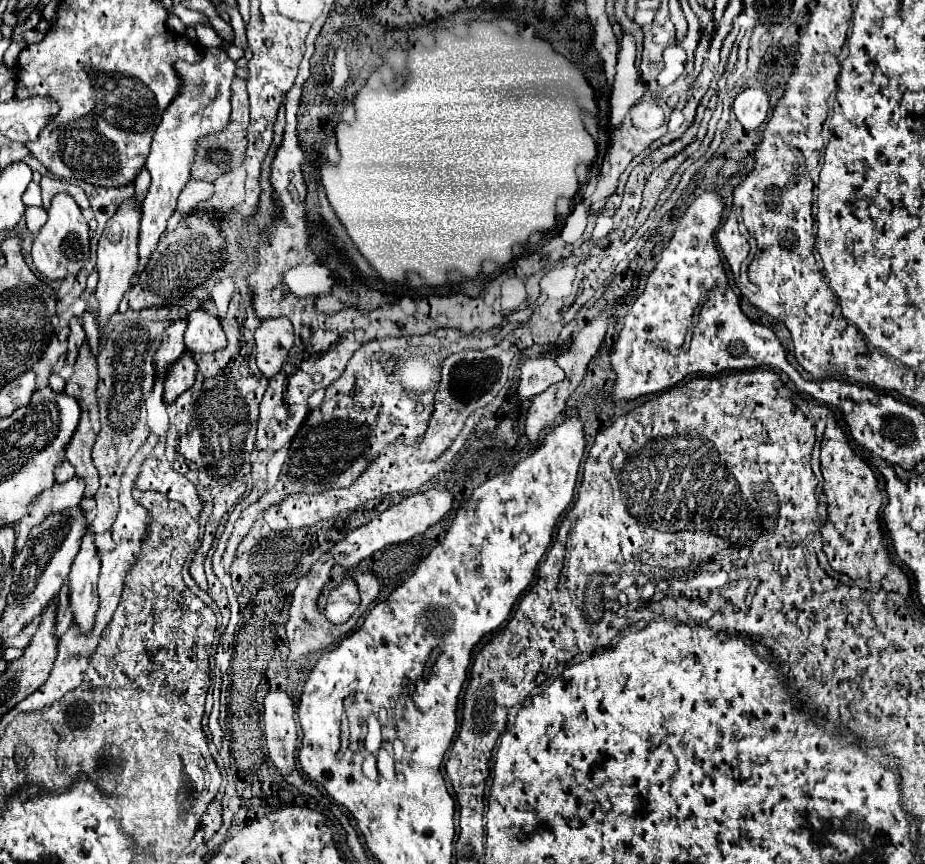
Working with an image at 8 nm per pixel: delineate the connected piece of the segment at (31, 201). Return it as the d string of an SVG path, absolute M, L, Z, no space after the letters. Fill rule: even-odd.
M31 181L29 187L27 187L27 191L25 191L25 195L23 195L23 201L27 203L27 207L31 207L31 205L41 207L41 187Z

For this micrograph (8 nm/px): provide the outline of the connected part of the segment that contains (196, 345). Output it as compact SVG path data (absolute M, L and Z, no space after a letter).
M203 309L189 313L189 323L185 331L185 347L191 355L197 353L215 353L227 345L225 331L217 317L205 313Z

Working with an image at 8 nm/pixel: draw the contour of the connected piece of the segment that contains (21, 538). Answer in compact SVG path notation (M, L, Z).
M75 475L69 481L55 483L49 491L43 491L41 495L37 495L37 499L33 499L33 503L29 505L29 511L15 525L17 529L15 551L21 551L21 547L25 545L25 539L29 537L29 529L39 525L49 513L57 513L67 507L79 505L83 491L85 491L85 483L81 483L81 479L77 479Z

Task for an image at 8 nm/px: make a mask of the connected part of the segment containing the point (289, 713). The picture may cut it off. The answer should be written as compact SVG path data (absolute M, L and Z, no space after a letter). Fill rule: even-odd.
M269 691L265 697L265 743L269 759L293 787L303 787L305 779L297 771L297 725L293 701L283 691Z

